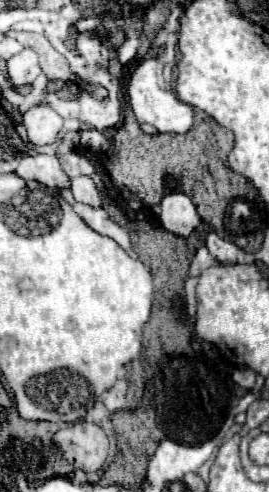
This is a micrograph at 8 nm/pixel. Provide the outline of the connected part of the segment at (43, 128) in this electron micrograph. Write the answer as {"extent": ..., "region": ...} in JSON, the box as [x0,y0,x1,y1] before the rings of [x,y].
{"extent":[24,108,62,144],"region":[[[30,108],[24,114],[24,126],[28,128],[28,140],[32,144],[54,144],[62,130],[62,118],[52,108]]]}

